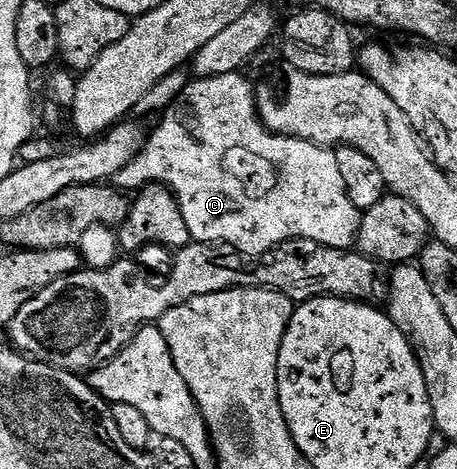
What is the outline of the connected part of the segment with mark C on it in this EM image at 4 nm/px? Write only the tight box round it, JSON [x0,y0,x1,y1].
[113,71,361,256]

